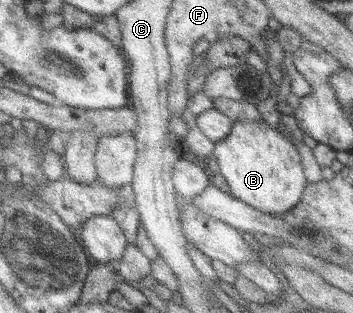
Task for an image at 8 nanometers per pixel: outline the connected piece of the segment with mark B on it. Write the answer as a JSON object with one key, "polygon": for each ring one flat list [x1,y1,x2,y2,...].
{"polygon":[[232,122,228,135,214,143,212,158,216,161,214,169,224,178,229,195,264,214,284,214,300,200,306,184,300,164,298,152,290,138,285,138,276,130,272,130,264,122]]}

